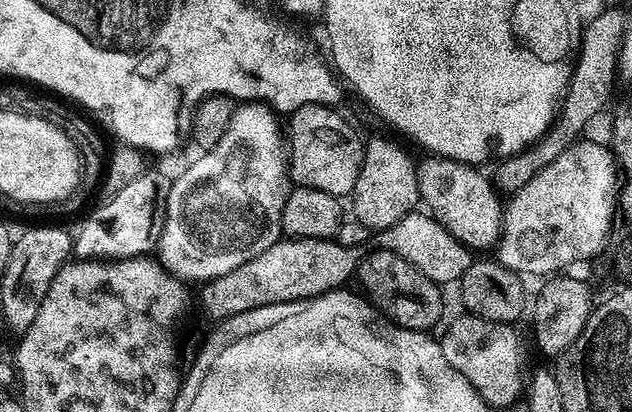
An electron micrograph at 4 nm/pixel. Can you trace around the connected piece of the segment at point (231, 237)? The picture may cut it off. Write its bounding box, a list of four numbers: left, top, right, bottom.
[156,102,292,282]

